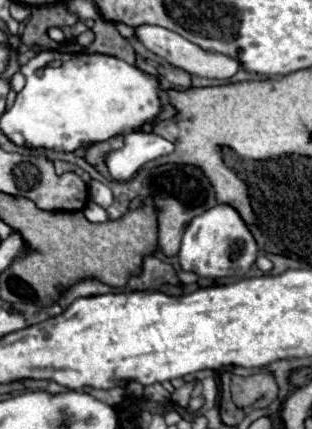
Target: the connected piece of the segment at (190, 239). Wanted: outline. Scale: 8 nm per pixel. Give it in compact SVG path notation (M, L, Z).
M217 204L191 220L183 234L177 258L183 270L191 270L201 278L243 276L257 258L257 244L241 216L231 206Z

